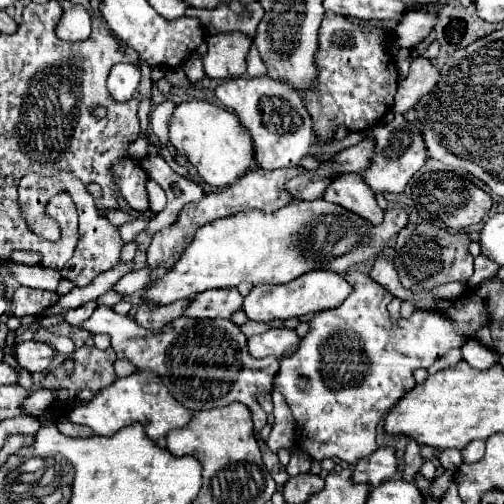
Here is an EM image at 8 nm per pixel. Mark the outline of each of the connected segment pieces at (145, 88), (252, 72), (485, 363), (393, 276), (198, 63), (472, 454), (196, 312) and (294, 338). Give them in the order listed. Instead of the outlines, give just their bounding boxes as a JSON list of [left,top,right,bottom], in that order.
[[140,66,152,98],[246,46,266,78],[462,342,500,370],[370,256,412,302],[182,56,206,82],[462,440,484,464],[184,288,236,318],[248,328,302,358]]

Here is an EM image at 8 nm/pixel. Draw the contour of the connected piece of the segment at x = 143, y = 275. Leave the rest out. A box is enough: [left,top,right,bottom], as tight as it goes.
[114,268,154,296]

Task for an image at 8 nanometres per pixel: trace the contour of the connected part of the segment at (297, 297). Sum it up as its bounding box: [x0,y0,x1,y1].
[246,270,352,322]

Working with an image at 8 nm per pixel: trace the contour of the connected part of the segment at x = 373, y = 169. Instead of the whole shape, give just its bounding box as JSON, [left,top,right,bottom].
[364,114,428,192]

